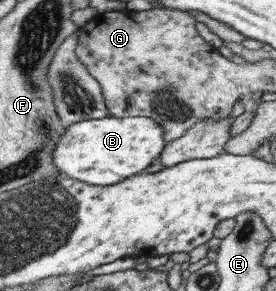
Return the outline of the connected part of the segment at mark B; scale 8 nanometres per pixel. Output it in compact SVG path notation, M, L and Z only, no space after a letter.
M108 116L67 126L52 151L52 158L63 176L96 186L110 186L146 170L167 146L166 130L154 118Z

